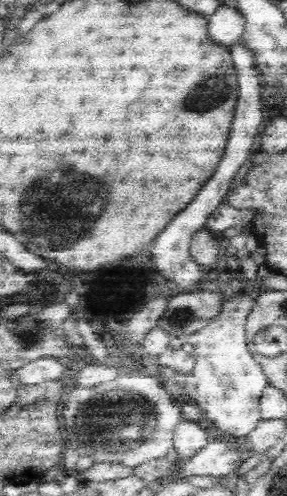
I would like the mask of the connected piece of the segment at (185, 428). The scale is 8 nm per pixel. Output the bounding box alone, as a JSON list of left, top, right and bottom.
[173,417,207,461]

